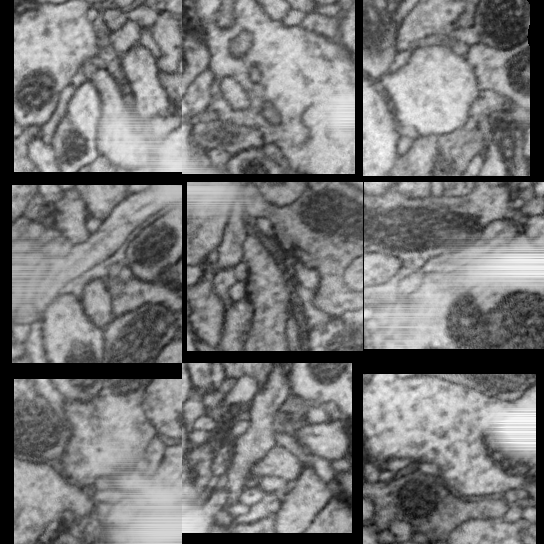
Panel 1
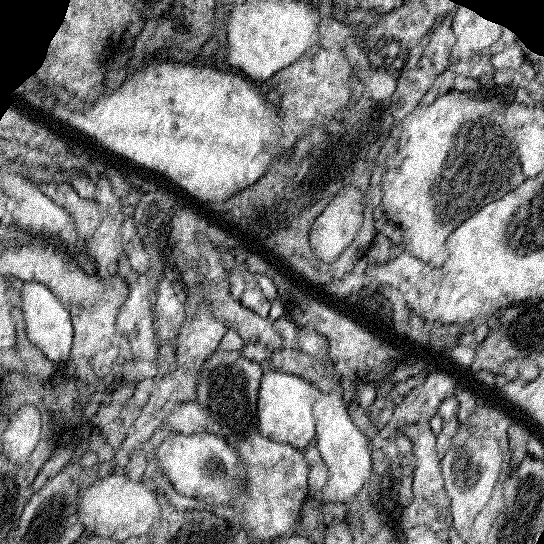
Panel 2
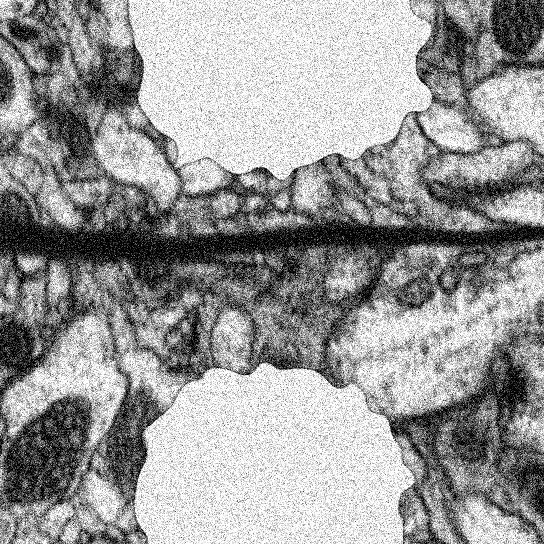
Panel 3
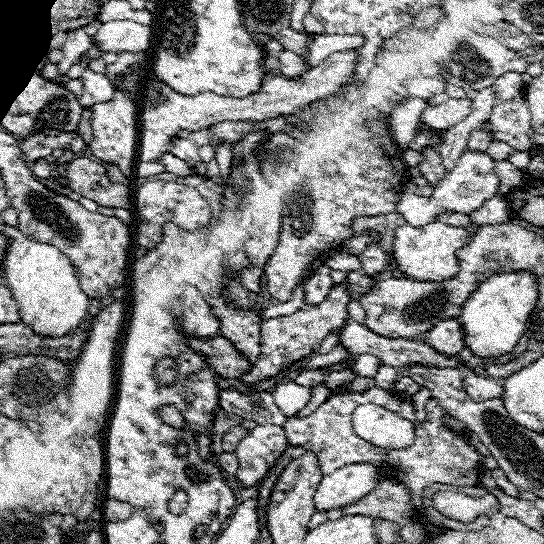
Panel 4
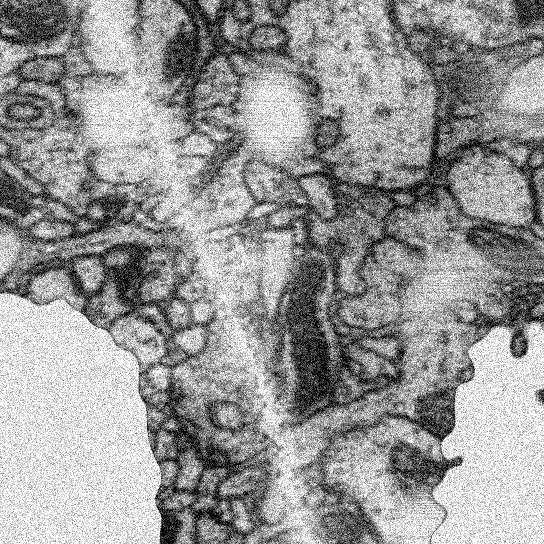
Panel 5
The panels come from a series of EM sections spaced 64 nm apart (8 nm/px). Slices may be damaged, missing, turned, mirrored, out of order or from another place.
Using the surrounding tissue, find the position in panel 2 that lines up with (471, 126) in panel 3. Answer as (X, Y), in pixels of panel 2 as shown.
(29, 312)

